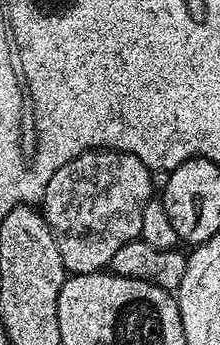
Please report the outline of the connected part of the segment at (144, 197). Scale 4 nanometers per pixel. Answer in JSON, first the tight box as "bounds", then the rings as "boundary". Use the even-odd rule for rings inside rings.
{"bounds":[41,150,153,274],"boundary":[[[110,150],[82,152],[77,158],[73,158],[73,162],[65,162],[65,166],[61,166],[57,174],[49,178],[49,186],[45,186],[41,201],[41,211],[53,230],[57,250],[61,250],[61,262],[68,273],[89,274],[106,269],[113,254],[117,254],[117,250],[121,250],[125,242],[140,239],[145,206],[153,198],[151,179],[153,173],[143,165],[141,158],[128,152]]]}

